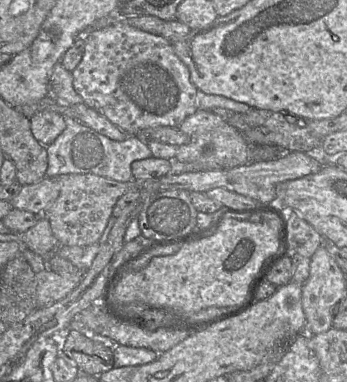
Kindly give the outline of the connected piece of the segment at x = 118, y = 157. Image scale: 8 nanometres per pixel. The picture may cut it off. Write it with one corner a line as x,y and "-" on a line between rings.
64,115
65,130
48,146
46,177
64,174
95,174
120,182
133,179
131,164
136,160
152,157
147,142
138,136
128,136
123,141
114,141
93,129

